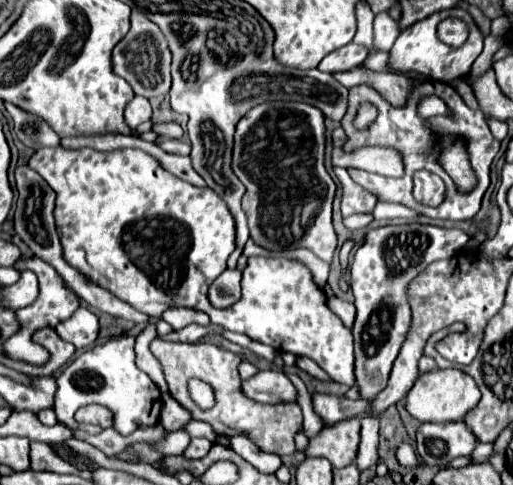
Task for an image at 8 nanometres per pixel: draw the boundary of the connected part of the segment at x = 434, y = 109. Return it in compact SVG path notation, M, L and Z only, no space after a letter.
M425 96L419 102L421 118L431 118L431 116L439 116L439 114L447 114L447 106L443 104L443 100L439 100L439 96Z

